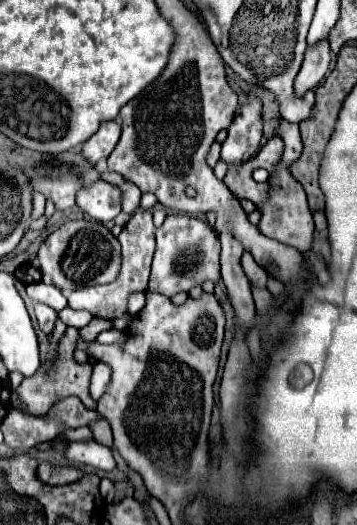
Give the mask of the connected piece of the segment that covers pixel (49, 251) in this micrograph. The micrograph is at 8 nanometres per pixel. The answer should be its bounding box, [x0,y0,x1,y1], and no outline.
[39,220,121,290]

